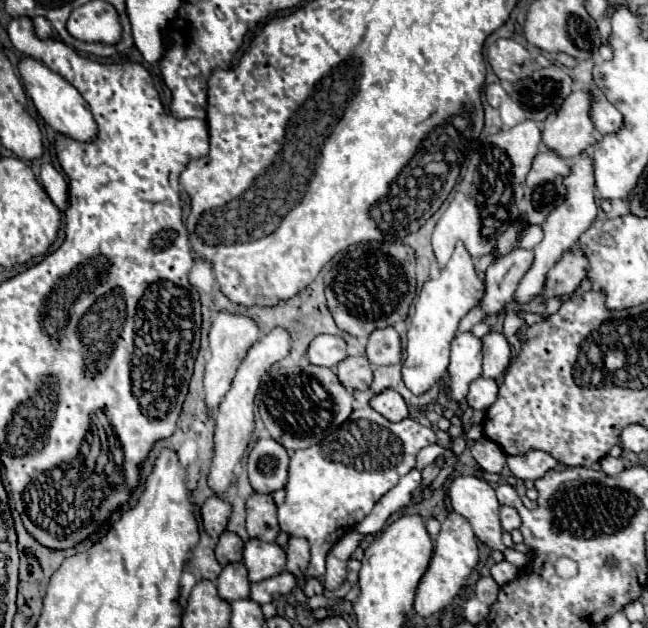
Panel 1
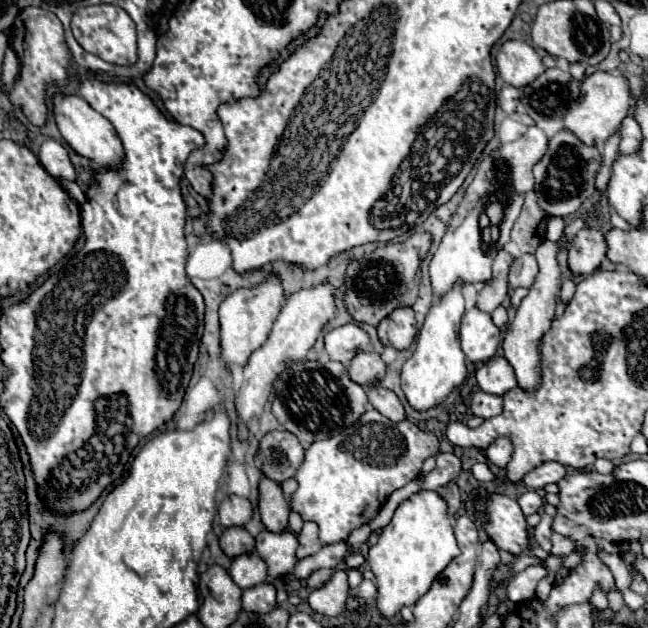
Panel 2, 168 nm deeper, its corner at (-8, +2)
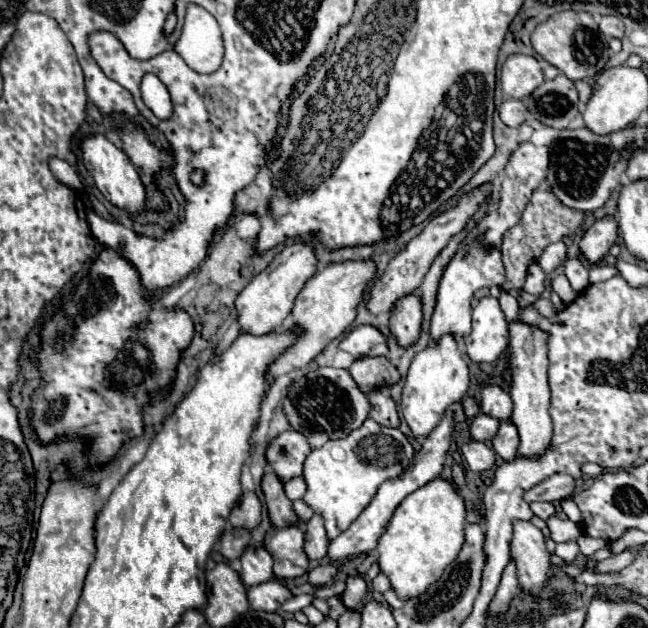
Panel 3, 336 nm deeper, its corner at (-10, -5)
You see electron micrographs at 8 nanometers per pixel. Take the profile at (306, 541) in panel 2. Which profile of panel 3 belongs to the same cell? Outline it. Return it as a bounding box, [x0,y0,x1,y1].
[305,515,329,561]

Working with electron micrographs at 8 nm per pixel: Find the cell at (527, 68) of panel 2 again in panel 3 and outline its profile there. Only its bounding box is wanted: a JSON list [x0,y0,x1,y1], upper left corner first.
[501,55,543,99]

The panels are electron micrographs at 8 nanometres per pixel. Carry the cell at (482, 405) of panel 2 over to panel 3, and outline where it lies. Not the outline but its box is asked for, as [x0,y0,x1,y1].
[469,413,499,443]

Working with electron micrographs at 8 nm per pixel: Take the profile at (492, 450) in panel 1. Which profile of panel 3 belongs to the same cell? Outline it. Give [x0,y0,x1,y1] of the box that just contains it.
[493,421,519,461]

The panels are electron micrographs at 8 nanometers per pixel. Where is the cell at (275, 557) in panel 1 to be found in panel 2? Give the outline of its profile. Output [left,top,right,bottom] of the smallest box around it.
[255,530,297,578]

